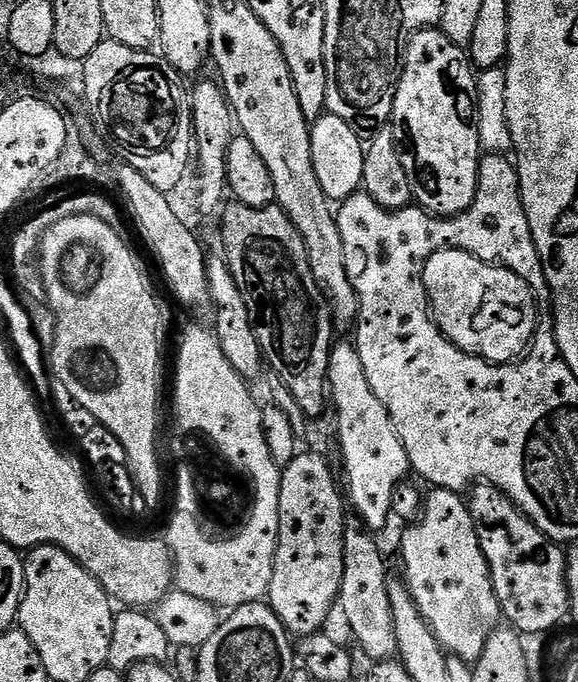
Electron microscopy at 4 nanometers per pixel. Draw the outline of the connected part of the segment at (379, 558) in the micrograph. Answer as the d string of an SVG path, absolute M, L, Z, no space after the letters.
M352 518L344 526L344 569L340 587L339 611L344 611L344 620L352 631L360 648L369 656L369 661L390 660L397 655L394 614L390 610L388 581L390 573L384 565L384 556L376 540L367 532L365 521Z

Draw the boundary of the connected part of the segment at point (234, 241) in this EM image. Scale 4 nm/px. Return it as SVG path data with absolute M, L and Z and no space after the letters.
M239 202L230 204L223 209L224 217L220 220L220 236L224 239L222 255L228 260L230 270L242 290L242 298L246 302L246 310L264 352L267 367L285 383L308 418L320 416L324 412L324 404L326 408L328 363L334 343L334 325L330 309L314 282L314 274L310 274L306 246L290 218L279 206L251 208Z

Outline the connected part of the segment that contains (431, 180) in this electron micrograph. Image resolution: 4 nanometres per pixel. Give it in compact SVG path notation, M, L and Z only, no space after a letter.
M425 28L408 41L390 127L415 189L415 203L433 216L462 214L476 197L482 159L476 125L477 79L467 51L443 30Z

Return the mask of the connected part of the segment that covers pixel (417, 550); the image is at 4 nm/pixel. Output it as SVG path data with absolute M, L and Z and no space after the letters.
M445 488L429 491L422 504L419 520L409 523L404 532L404 541L400 544L400 556L404 559L402 579L408 585L410 594L430 630L436 635L448 656L457 656L474 662L486 650L490 634L495 632L502 620L500 603L494 594L490 570L478 542L474 518L470 514L465 497L458 492Z

